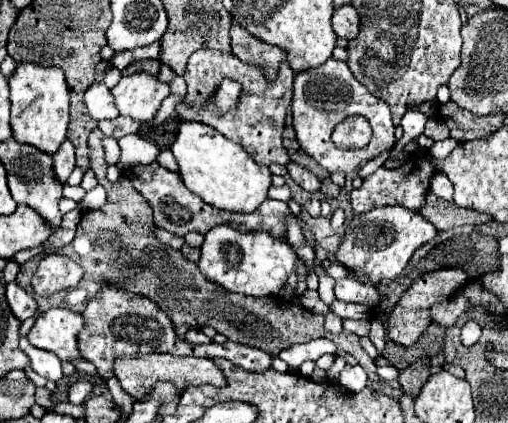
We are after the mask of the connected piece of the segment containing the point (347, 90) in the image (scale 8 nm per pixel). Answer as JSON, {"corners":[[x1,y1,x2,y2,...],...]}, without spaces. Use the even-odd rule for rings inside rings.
{"corners":[[328,59,324,65,316,67,316,69,296,73,292,117,294,117,294,131,296,131,296,139,298,139,300,147,330,173,338,171,338,173,350,175,358,167,362,167,366,161,370,161,372,157,380,155,382,151,390,149,396,143,390,107,386,107,386,103,382,99,374,97,368,89,364,89,358,83,358,79,350,73,350,67,338,59],[350,115,366,117,372,127,370,143,358,151,340,149,330,139,334,127]]}

